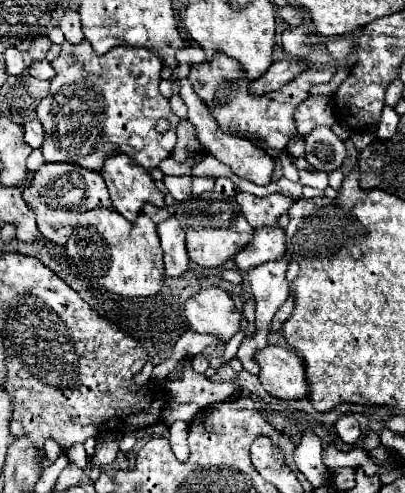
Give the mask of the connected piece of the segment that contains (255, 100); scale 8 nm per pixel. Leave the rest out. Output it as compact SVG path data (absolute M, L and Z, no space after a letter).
M216 53L212 61L204 61L200 65L192 65L188 81L192 83L196 95L206 103L212 117L216 119L218 127L228 135L238 135L246 139L262 141L270 149L284 151L288 141L296 137L296 121L294 113L302 101L310 97L310 89L320 83L328 83L336 73L336 67L326 69L308 69L306 73L300 73L296 79L286 83L284 87L266 93L266 95L254 95L250 91L250 79L244 75L240 61L232 59L224 53Z

